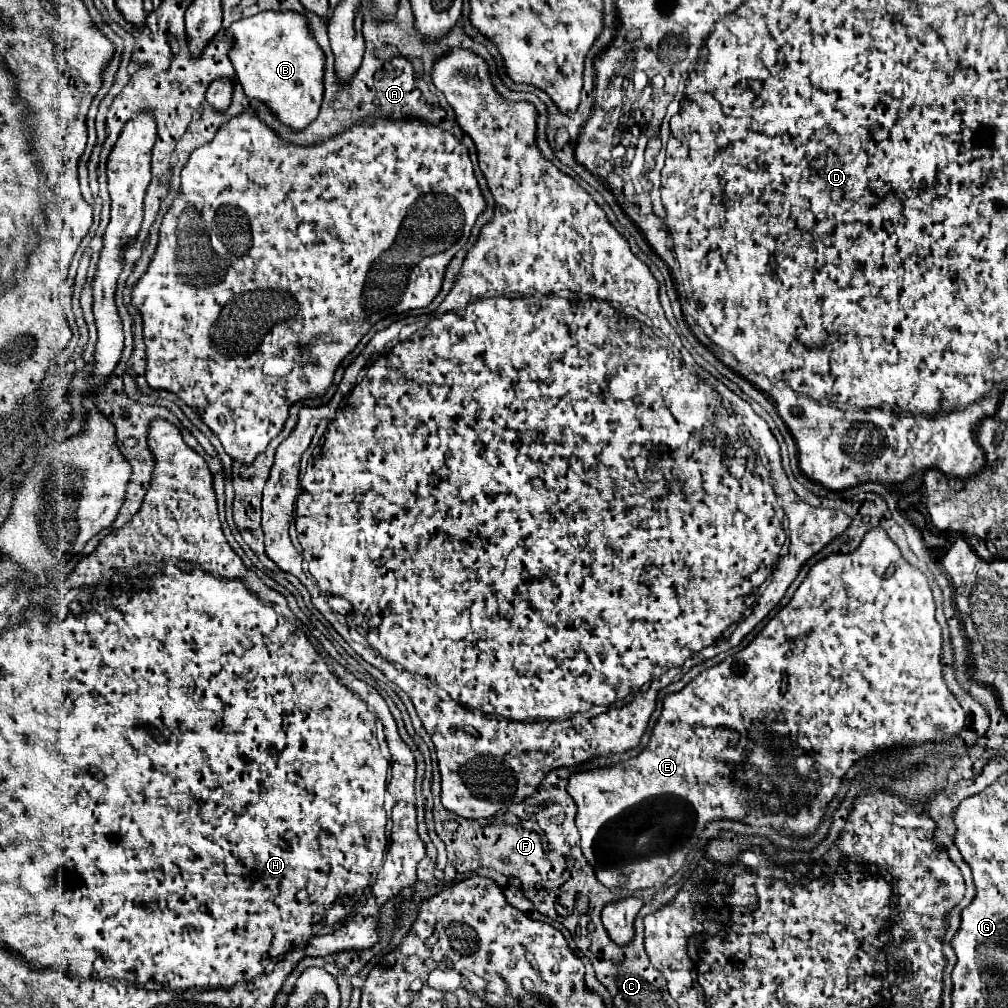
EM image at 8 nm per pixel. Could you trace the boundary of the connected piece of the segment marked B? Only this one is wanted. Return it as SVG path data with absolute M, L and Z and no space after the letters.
M264 11L264 19L240 19L230 25L228 33L228 57L244 93L262 101L286 127L306 129L318 117L324 91L324 53L310 35L306 19L292 11Z

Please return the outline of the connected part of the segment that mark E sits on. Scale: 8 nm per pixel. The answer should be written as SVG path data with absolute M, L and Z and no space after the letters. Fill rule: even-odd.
M870 529L870 533L866 533L866 537L862 539L860 547L858 547L856 551L852 551L852 553L846 553L846 555L830 555L830 557L820 559L816 565L810 567L808 575L804 577L802 585L796 589L796 593L794 593L794 597L790 599L790 603L788 603L786 607L782 607L782 611L778 611L778 613L766 623L766 627L756 635L756 639L752 639L752 641L750 641L740 653L736 653L736 655L728 655L722 663L718 663L718 665L714 665L714 667L702 671L702 673L700 673L696 679L692 679L682 691L678 691L678 693L670 693L670 695L664 697L664 709L662 709L662 715L660 715L660 719L656 721L656 725L654 725L654 729L652 729L652 737L650 737L648 745L640 751L640 755L636 755L636 757L632 757L632 759L628 759L628 761L612 763L612 765L608 765L608 767L592 767L592 769L588 769L588 771L578 771L578 773L570 775L570 781L568 781L568 793L570 793L570 797L574 799L574 803L576 803L576 807L578 807L578 813L576 813L576 827L578 827L580 837L582 837L582 839L580 839L580 841L582 841L582 853L584 853L586 861L594 867L596 879L598 879L606 889L610 889L612 893L614 893L614 891L620 891L620 889L628 889L628 891L652 889L652 887L656 887L658 883L666 885L666 881L672 879L672 875L678 873L678 871L682 869L688 851L696 845L696 839L702 837L702 831L706 829L706 825L712 823L712 821L720 821L720 819L732 819L732 821L740 821L740 823L746 823L746 825L758 825L758 827L760 827L760 825L770 825L770 827L774 827L776 831L790 829L792 835L798 837L798 839L816 833L818 827L822 825L826 805L836 797L836 793L838 793L838 789L840 789L840 785L842 785L842 781L844 781L846 771L848 771L854 763L858 763L858 761L862 761L862 759L890 759L890 757L894 757L894 755L896 755L896 757L904 757L904 755L908 753L908 749L912 749L914 745L922 745L922 743L926 743L926 741L946 741L946 739L954 737L956 733L960 733L960 729L962 729L962 725L964 725L964 709L958 705L958 701L954 699L954 695L946 689L946 683L944 683L944 679L942 679L942 669L940 669L940 649L942 649L942 631L940 631L940 625L938 625L936 619L934 619L934 599L932 599L932 591L930 591L930 587L928 587L928 581L926 581L926 577L924 577L924 573L922 573L920 569L912 567L912 565L902 557L900 549L894 545L894 541L890 541L890 537L888 537L888 533L886 533L884 529ZM754 723L764 723L764 725L766 725L768 729L772 729L774 733L778 733L778 735L784 733L784 735L780 735L782 739L774 739L774 737L776 737L774 733L770 733L768 729L762 729L758 735L750 737L752 732L751 727ZM801 801L802 805L800 805L800 807L802 808L800 808L796 815L792 815L792 803L798 803Z

